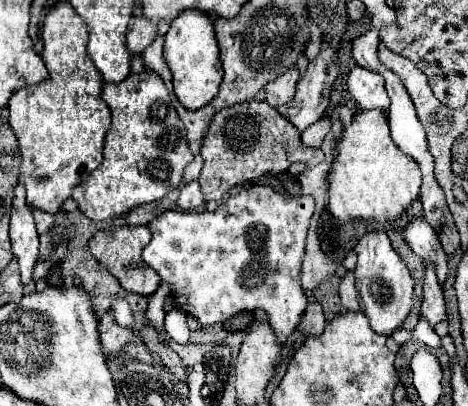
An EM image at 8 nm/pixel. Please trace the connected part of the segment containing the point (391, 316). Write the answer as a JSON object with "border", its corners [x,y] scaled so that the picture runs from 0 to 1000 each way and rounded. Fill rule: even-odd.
{"border":[[[791,569],[774,579],[765,603],[756,608],[765,623],[765,648],[756,663],[761,677],[761,712],[765,717],[765,741],[774,751],[774,771],[791,786],[791,805],[808,825],[833,830],[838,815],[859,800],[868,776],[876,771],[880,756],[880,712],[885,692],[876,682],[876,667],[868,663],[863,643],[846,628],[846,618],[833,603],[833,589],[821,569]],[[829,707],[833,732],[821,732],[816,712]]]}

